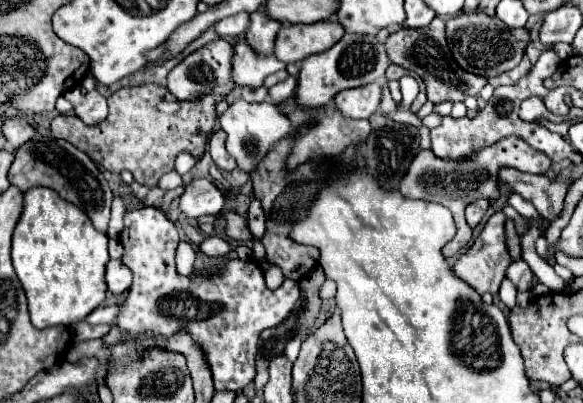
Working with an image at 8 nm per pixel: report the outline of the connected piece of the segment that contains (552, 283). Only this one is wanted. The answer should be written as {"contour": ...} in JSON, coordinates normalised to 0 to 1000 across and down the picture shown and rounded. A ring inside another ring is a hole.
{"contour":[[[930,551],[930,561],[909,556],[906,576],[895,586],[895,640],[902,645],[902,655],[909,660],[909,670],[923,685],[923,695],[943,720],[943,725],[967,725],[971,700],[950,675],[950,665],[943,655],[937,655],[916,620],[916,600],[919,591],[926,591],[933,581],[933,571],[940,566],[940,551]]]}

